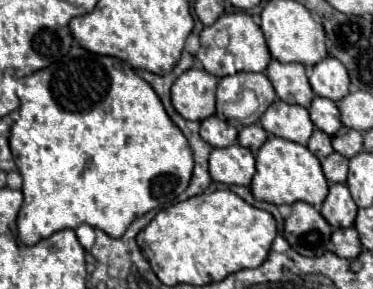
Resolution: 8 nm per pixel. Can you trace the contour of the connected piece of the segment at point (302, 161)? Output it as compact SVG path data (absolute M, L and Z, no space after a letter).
M272 135L256 153L256 175L252 179L250 189L258 201L266 201L274 205L282 205L282 203L292 205L296 201L304 201L314 207L320 207L328 195L328 181L322 173L318 157L310 153L308 147Z

